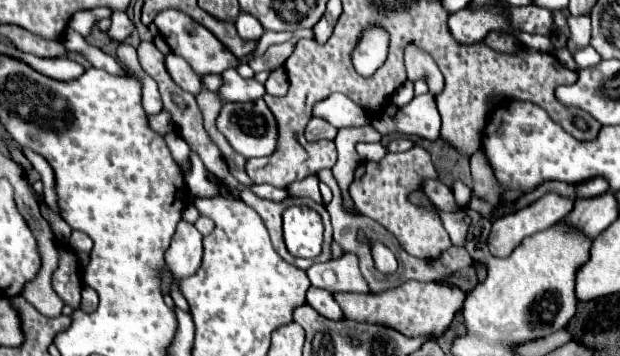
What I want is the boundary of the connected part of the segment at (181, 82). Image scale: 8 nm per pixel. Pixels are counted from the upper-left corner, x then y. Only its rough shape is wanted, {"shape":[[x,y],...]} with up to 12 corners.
{"shape":[[178,55],[164,57],[172,81],[188,93],[202,89],[200,75]]}

